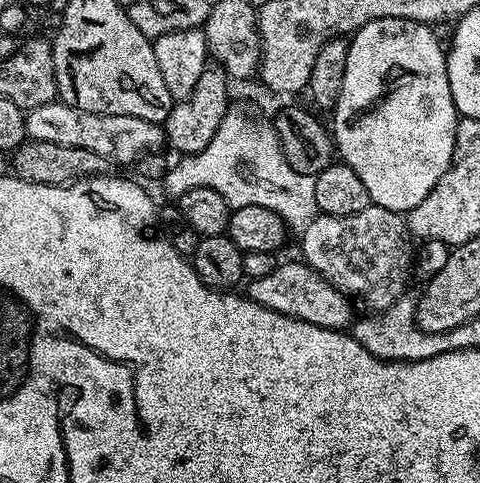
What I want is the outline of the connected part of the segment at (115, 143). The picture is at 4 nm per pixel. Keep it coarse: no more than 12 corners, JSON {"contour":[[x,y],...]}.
{"contour":[[60,99],[26,113],[31,141],[133,166],[166,145],[159,122]]}

